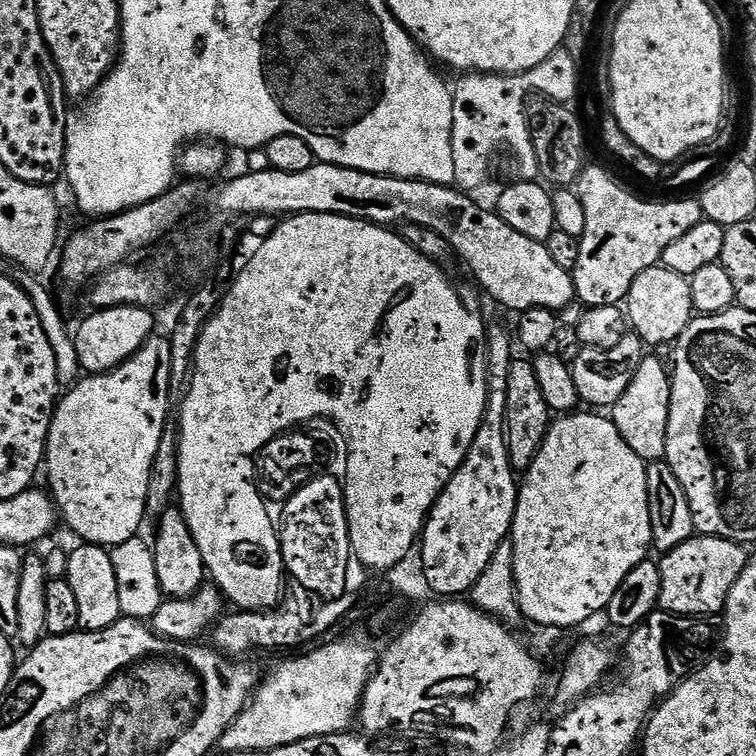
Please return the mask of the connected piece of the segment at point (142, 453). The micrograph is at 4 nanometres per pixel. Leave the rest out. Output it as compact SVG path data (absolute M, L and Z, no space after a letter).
M153 334L153 336L135 352L134 355L124 364L119 364L110 372L99 374L88 374L76 384L68 393L59 397L55 412L52 413L52 425L48 431L48 442L46 445L46 472L48 468L48 484L50 496L56 502L56 511L59 519L68 523L68 528L79 539L86 544L98 544L102 548L109 550L116 548L122 542L130 542L140 536L142 518L146 510L146 498L148 497L148 487L150 486L150 474L158 454L158 446L162 442L168 420L168 404L170 405L170 339L167 335Z

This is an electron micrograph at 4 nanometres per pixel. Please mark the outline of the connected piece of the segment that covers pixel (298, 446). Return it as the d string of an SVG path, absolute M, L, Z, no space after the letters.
M315 412L312 418L306 418L288 434L280 434L278 440L268 450L258 450L252 460L252 481L254 486L261 490L268 487L267 495L271 503L286 503L294 490L304 484L306 480L332 480L333 478L347 478L352 465L352 448L350 442L336 430L322 412Z

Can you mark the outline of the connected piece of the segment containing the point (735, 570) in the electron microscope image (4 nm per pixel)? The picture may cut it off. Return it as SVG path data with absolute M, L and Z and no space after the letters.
M693 535L674 550L663 553L659 561L662 590L659 607L675 616L716 618L724 611L734 582L750 559L749 549L734 540L717 536Z

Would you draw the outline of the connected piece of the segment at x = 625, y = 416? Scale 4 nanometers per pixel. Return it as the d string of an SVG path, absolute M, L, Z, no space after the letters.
M645 355L640 361L638 370L626 386L626 394L610 410L610 419L616 424L618 434L646 462L664 460L666 450L666 430L670 422L670 402L672 401L672 377L666 364L654 357Z

